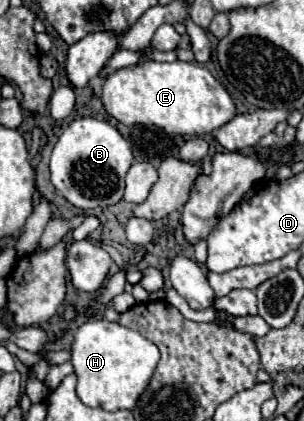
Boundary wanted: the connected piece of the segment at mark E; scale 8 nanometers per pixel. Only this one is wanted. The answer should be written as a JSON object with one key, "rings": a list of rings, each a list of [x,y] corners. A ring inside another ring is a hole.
{"rings":[[[143,60],[137,66],[121,68],[113,74],[109,74],[103,82],[101,90],[101,102],[113,118],[117,118],[121,124],[135,126],[135,124],[151,124],[157,128],[163,128],[167,134],[179,134],[179,136],[207,136],[213,130],[221,128],[235,116],[235,104],[229,96],[229,92],[213,78],[213,74],[203,68],[196,61],[185,62],[155,62],[155,60]]]}

